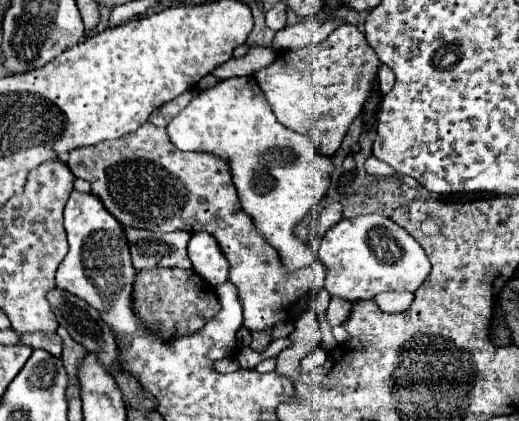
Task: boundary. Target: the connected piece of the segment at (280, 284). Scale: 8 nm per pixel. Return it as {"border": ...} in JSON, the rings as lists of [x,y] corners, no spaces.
{"border":[[[144,123],[134,133],[124,135],[122,139],[102,141],[90,147],[80,147],[70,151],[68,167],[76,177],[86,179],[92,185],[96,197],[102,199],[104,207],[124,225],[150,229],[150,231],[206,231],[210,233],[222,253],[230,263],[228,279],[238,287],[240,303],[244,307],[244,327],[248,331],[270,331],[278,323],[296,321],[310,305],[310,301],[324,289],[326,267],[316,259],[310,267],[302,267],[294,273],[288,273],[278,251],[256,231],[254,221],[248,213],[244,213],[236,187],[232,183],[230,165],[226,159],[214,153],[184,153],[178,151],[166,133],[166,129],[156,127],[152,123]]]}

